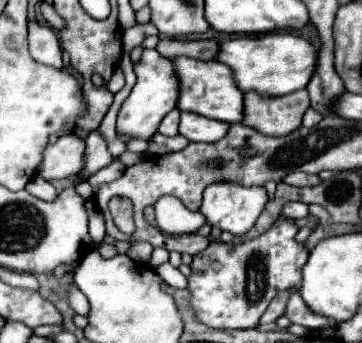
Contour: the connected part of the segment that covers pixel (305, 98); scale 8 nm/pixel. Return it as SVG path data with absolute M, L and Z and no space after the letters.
M305 89L283 97L261 97L255 91L245 93L243 125L263 135L289 135L301 127L303 113L309 109L309 93Z

